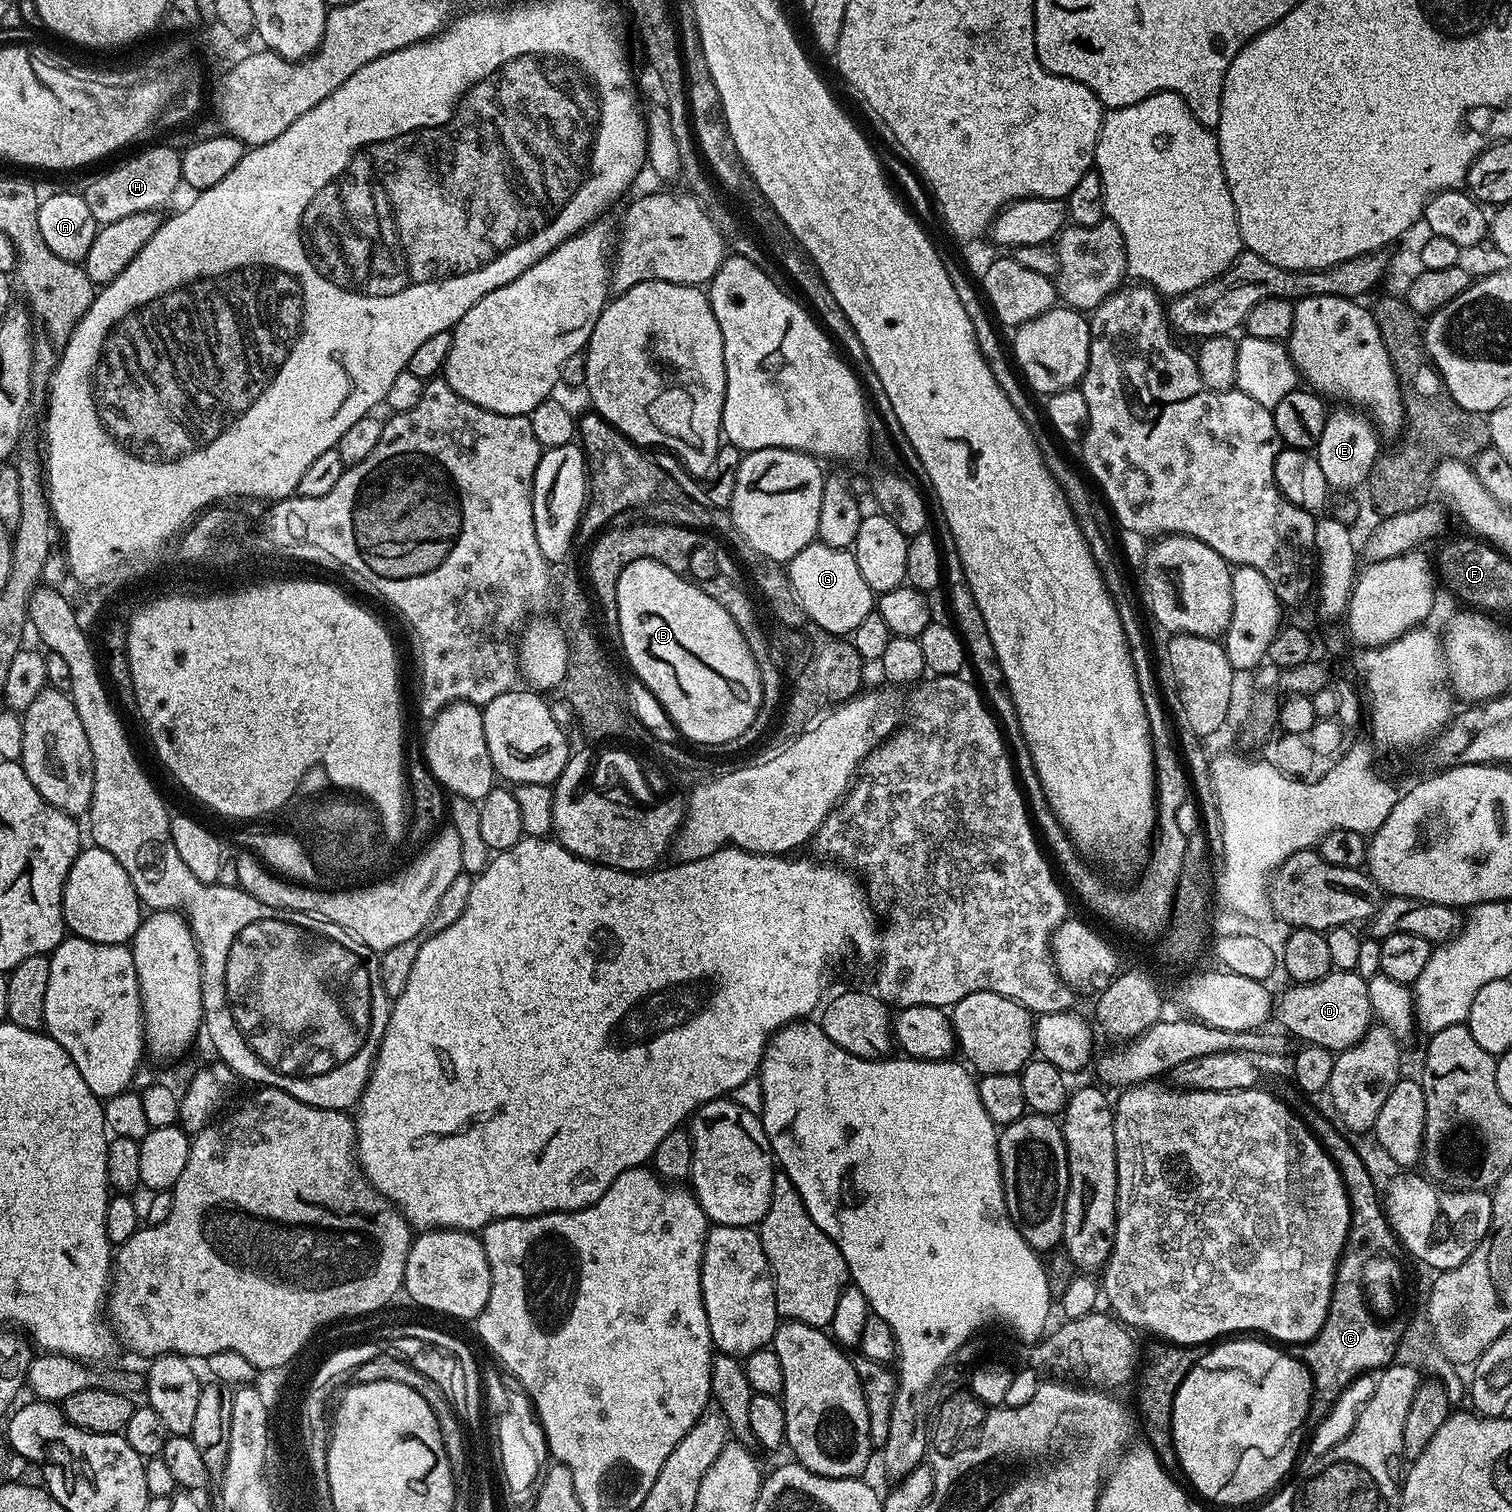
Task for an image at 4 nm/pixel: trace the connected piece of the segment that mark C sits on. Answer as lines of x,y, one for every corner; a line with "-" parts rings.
1329,1120
1311,1121
1310,1127
1340,1171
1350,1202
1350,1230
1348,1240
1344,1243
1344,1252
1340,1255
1340,1265
1336,1267
1326,1322
1316,1339
1308,1341
1298,1352
1299,1359
1307,1364
1308,1371
1312,1373
1314,1395
1312,1404
1308,1407
1308,1420
1316,1424
1327,1418
1328,1411
1335,1406
1340,1391
1347,1384
1354,1383
1363,1372
1375,1373
1393,1363
1396,1350
1402,1343
1401,1325
1379,1324
1381,1321
1369,1304
1364,1279
1364,1267
1373,1257
1383,1257
1391,1253
1392,1247
1397,1247
1396,1233
1390,1226
1385,1205
1382,1203
1381,1189
1380,1192
1376,1189
1376,1180
1372,1177
1367,1162
1360,1157
1359,1150
1347,1140
1349,1137

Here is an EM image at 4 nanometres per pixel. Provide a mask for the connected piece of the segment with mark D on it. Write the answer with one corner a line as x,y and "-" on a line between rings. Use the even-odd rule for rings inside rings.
1333,970
1313,984
1293,983
1274,1004
1274,1020
1285,1033
1297,1036
1304,1044
1317,1044
1334,1054
1352,1048
1374,1023
1368,981
1356,972

